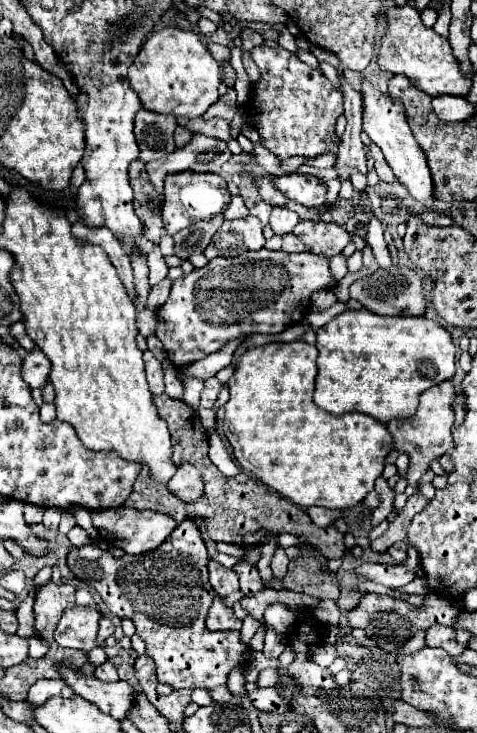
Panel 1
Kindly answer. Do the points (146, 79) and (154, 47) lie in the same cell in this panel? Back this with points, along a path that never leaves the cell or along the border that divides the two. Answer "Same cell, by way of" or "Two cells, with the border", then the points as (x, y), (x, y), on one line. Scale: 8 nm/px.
Same cell, by way of (156, 65)

